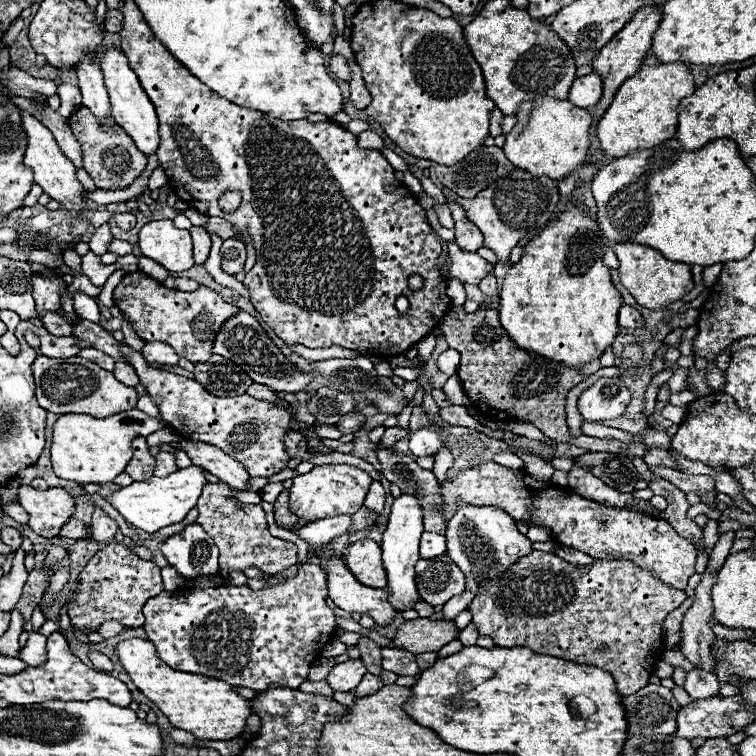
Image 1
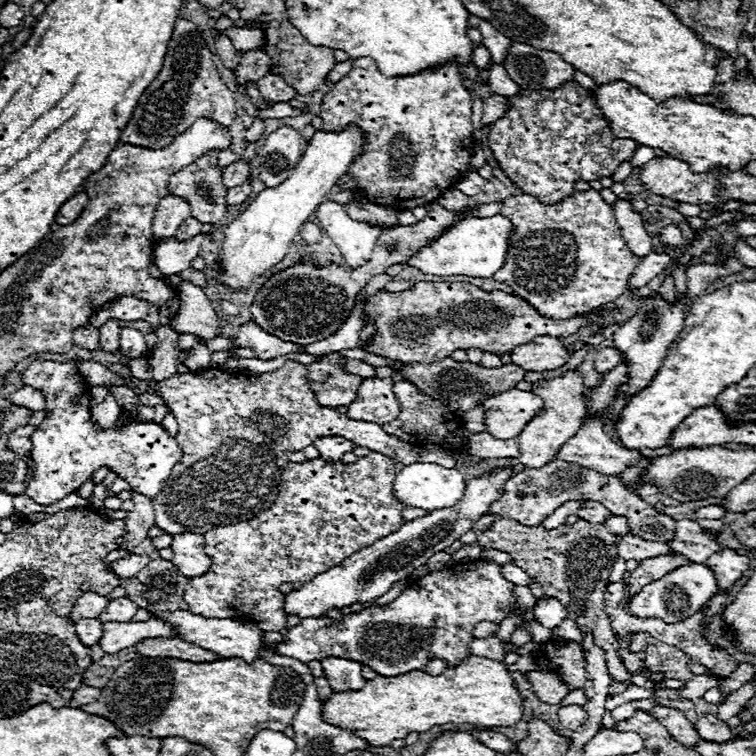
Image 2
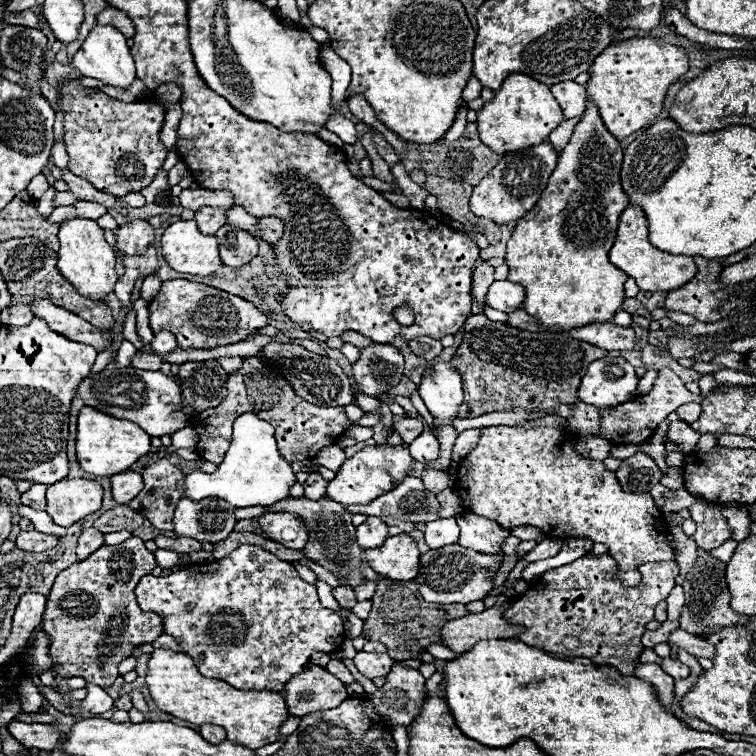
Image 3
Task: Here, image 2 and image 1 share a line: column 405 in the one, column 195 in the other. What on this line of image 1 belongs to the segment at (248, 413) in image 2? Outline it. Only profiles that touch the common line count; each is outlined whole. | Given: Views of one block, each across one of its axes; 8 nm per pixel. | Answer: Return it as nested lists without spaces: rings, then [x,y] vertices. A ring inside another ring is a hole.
[[[182,440],[180,448],[188,454],[188,458],[196,464],[206,468],[210,474],[220,478],[222,482],[230,484],[234,490],[244,490],[248,484],[248,472],[244,466],[230,456],[226,456],[220,448],[214,448],[204,442],[194,442],[194,440]]]

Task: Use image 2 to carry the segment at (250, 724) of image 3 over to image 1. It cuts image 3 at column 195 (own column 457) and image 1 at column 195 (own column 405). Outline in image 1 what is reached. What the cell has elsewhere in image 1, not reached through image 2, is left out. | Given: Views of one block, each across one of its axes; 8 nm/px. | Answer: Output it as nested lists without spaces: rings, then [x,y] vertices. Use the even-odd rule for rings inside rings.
[[[130,638],[116,644],[116,654],[138,690],[162,710],[174,728],[192,732],[204,740],[232,740],[244,730],[244,720],[250,714],[248,700],[236,694],[230,684],[202,674],[172,670],[156,656],[154,644],[144,638]]]

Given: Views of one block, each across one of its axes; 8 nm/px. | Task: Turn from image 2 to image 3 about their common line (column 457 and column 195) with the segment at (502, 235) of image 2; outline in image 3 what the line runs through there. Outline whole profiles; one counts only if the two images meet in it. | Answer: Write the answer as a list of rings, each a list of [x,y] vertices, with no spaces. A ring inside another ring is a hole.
[[[194,220],[170,224],[162,234],[160,250],[168,266],[176,272],[208,276],[222,266],[216,236],[204,236]]]

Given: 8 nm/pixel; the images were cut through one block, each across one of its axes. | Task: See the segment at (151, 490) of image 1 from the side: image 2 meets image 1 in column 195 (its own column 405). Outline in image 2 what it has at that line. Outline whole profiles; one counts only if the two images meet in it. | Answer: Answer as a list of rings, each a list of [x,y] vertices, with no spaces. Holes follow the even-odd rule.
[[[414,462],[410,466],[404,466],[400,470],[400,474],[394,480],[394,496],[410,508],[422,508],[428,512],[434,510],[442,510],[442,508],[450,508],[454,506],[460,496],[464,494],[464,486],[466,486],[466,478],[456,470],[456,468],[442,468],[438,464],[420,464]]]

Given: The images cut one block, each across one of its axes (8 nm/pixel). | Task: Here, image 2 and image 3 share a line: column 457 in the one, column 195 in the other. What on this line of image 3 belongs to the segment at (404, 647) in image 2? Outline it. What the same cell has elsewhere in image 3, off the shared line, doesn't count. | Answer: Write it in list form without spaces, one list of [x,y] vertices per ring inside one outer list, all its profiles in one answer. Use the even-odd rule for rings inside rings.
[[[242,544],[234,552],[230,552],[226,558],[212,560],[208,564],[190,564],[184,570],[172,572],[166,578],[148,574],[136,586],[136,600],[138,600],[138,604],[140,604],[140,608],[144,612],[156,612],[156,614],[164,616],[164,634],[176,638],[176,642],[180,644],[182,652],[186,652],[194,660],[194,664],[198,666],[198,670],[200,670],[202,676],[206,676],[206,678],[220,678],[220,680],[232,684],[238,690],[272,690],[272,692],[282,692],[284,684],[292,676],[296,676],[296,674],[302,672],[302,668],[308,664],[308,660],[310,660],[310,656],[314,652],[334,652],[344,642],[344,622],[342,622],[342,618],[334,610],[328,610],[328,608],[324,608],[320,604],[318,594],[316,594],[316,586],[304,582],[290,562],[278,560],[274,554],[262,550],[260,546]]]

